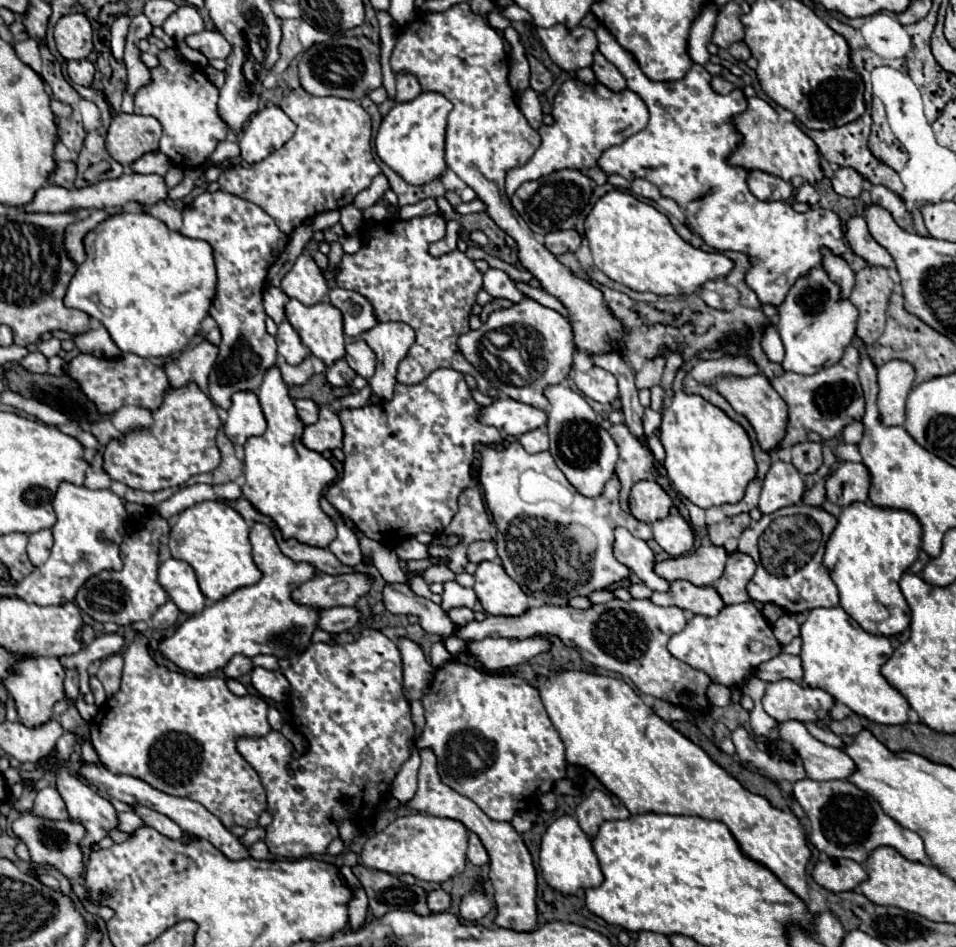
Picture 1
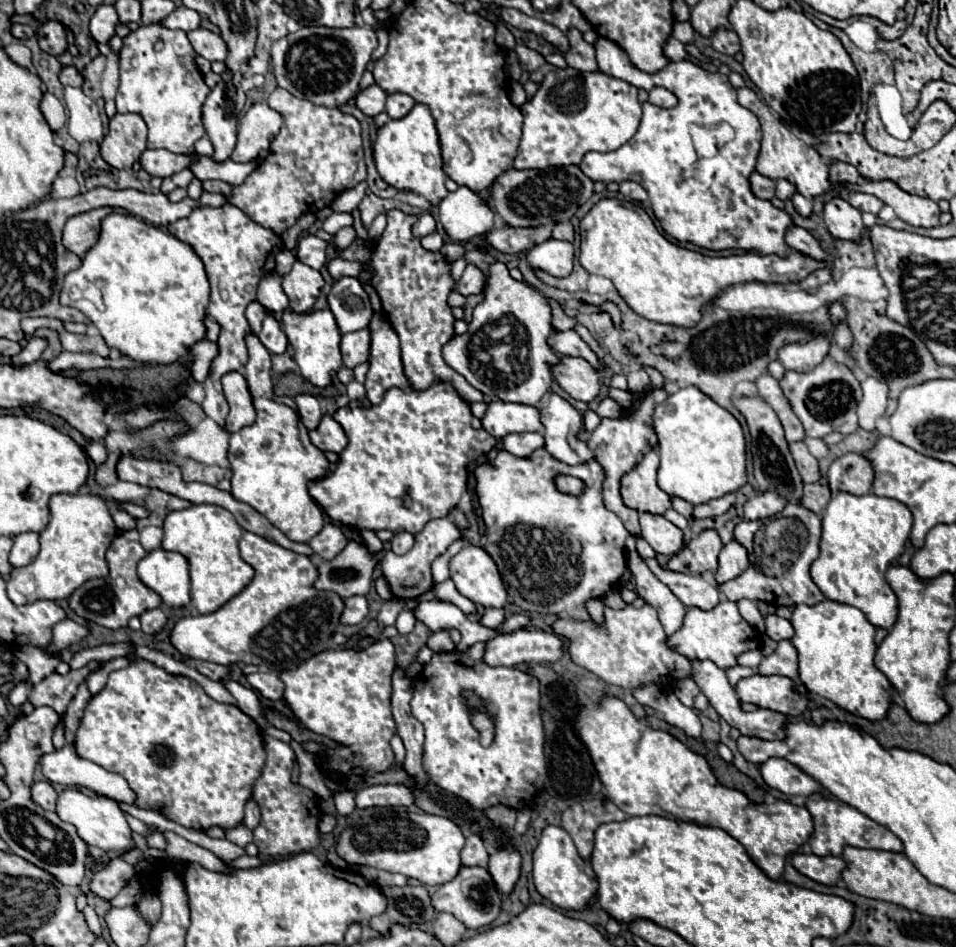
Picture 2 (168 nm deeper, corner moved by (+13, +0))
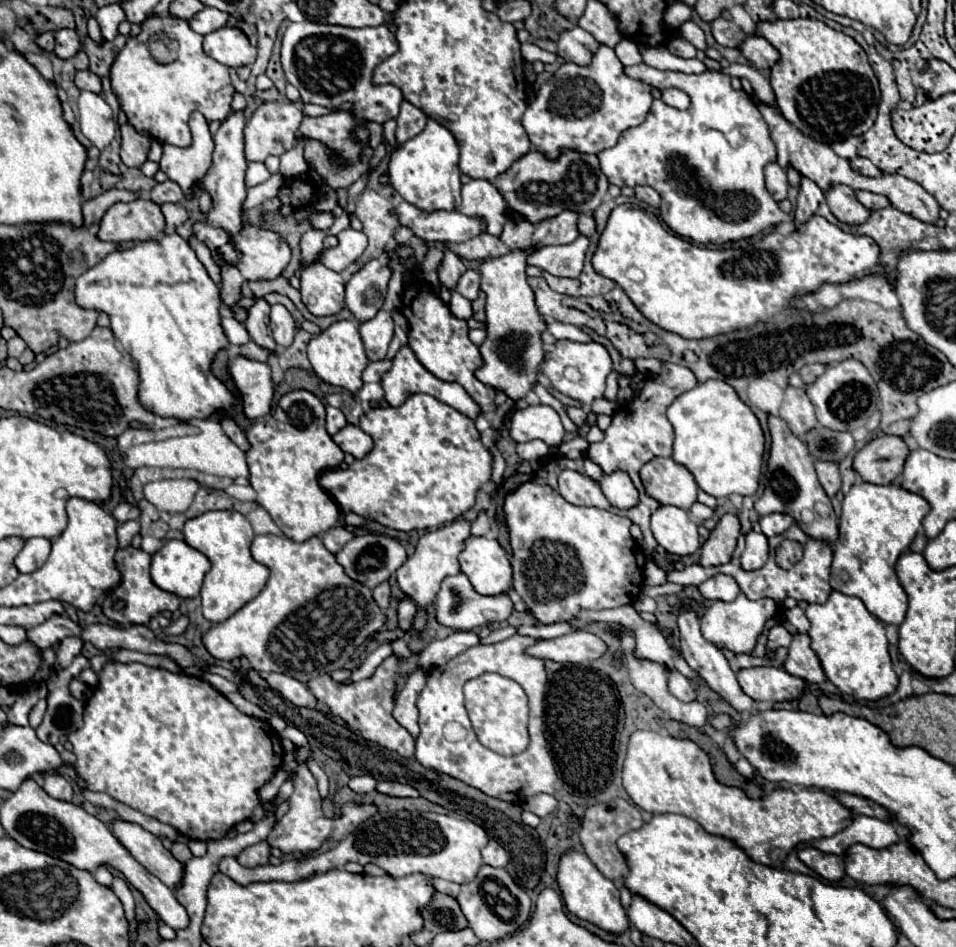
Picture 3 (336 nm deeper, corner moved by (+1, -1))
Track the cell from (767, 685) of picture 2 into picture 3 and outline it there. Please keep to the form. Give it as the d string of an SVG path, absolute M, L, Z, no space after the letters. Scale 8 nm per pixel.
M747 668L737 672L739 686L753 700L767 702L791 702L799 700L805 690L805 682L797 676L787 674L783 668Z

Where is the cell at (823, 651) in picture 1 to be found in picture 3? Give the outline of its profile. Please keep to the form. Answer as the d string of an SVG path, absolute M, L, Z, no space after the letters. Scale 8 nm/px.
M833 592L825 604L809 604L805 616L811 622L807 632L811 638L811 648L815 650L827 680L833 682L843 694L851 694L857 700L877 702L897 690L899 678L893 672L887 652L889 642L885 636L885 624L869 614L859 598Z

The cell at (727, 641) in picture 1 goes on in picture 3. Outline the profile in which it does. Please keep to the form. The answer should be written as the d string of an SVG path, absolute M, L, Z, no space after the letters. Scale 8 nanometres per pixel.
M739 594L733 602L711 602L707 606L705 616L701 618L701 632L703 638L717 648L727 648L735 654L751 654L759 634L763 632L765 620L773 616L779 610L779 606L771 598L761 598L761 600L749 600L745 594Z

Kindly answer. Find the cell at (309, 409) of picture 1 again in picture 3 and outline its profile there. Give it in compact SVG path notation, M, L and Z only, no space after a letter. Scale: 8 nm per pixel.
M325 404L325 412L327 412L327 418L325 418L327 420L327 432L333 436L337 430L341 430L347 424L347 420L339 408L333 408L329 404Z

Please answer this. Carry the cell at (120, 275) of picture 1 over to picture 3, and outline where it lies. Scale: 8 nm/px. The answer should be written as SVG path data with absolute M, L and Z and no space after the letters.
M163 234L155 240L135 242L133 248L111 252L95 268L77 278L75 300L81 308L105 312L111 318L115 338L139 364L139 400L151 412L173 418L207 418L215 410L235 402L233 394L209 370L213 356L229 346L219 320L221 292L197 260L195 250L179 234Z

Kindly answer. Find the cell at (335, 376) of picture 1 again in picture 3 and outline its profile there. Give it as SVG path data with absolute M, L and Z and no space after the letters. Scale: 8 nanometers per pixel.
M381 360L381 362L369 362L367 368L363 370L363 382L379 382L383 372L387 372L391 368L391 362Z

